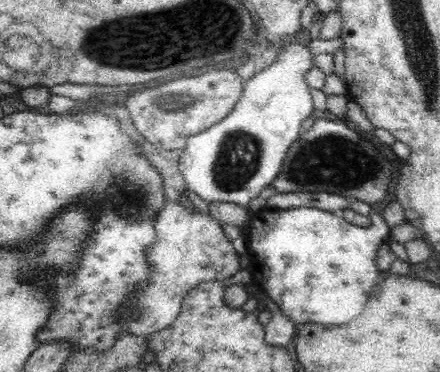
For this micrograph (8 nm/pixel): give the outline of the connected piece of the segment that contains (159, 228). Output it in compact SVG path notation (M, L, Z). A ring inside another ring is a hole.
M166 200L163 210L154 221L157 238L147 249L147 262L151 271L151 278L147 279L149 286L131 301L131 306L121 311L121 326L132 335L145 338L154 332L169 328L176 321L184 298L191 292L191 289L204 282L224 282L238 271L239 258L234 254L232 243L228 242L222 233L222 225L218 220L201 215L183 201Z

